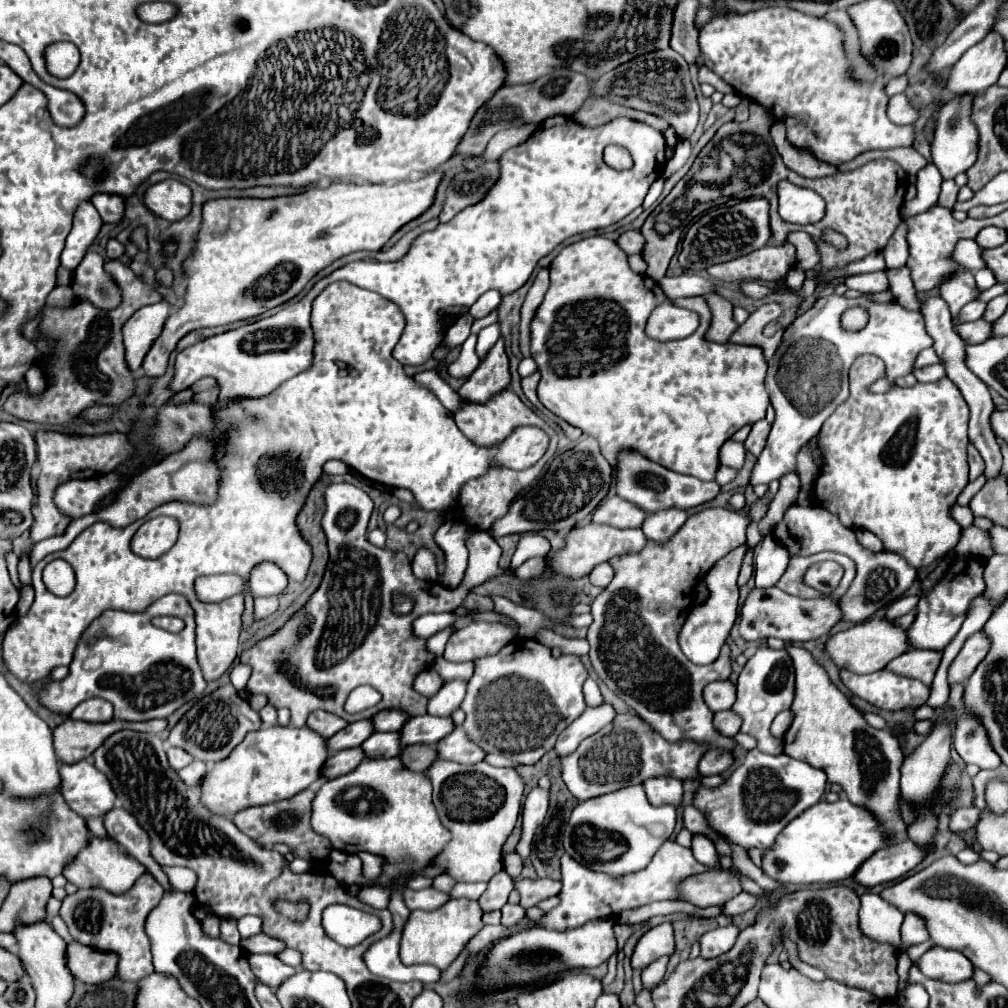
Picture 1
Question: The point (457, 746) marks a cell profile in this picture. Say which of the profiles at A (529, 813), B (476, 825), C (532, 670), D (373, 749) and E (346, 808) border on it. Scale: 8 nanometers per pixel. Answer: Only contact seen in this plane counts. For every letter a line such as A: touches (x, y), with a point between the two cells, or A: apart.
A: apart
B: touches (460, 763)
C: touches (473, 741)
D: apart
E: apart

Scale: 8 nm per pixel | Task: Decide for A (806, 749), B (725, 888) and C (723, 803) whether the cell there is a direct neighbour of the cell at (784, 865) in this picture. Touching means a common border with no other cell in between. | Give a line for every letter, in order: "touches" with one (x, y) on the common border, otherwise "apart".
A: touches (872, 814)
B: apart
C: touches (791, 822)

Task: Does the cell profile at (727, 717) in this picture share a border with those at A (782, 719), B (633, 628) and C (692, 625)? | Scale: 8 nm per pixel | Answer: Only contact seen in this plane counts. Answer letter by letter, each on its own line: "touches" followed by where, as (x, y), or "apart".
A: apart
B: touches (716, 729)
C: apart

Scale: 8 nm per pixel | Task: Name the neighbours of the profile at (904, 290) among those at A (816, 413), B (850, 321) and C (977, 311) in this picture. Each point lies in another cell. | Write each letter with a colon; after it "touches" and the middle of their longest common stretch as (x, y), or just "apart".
A: touches (905, 307)
B: apart
C: apart

